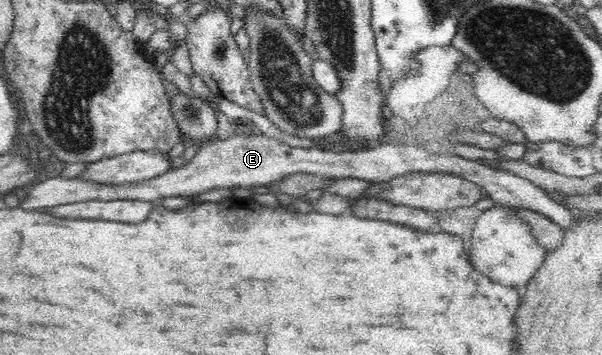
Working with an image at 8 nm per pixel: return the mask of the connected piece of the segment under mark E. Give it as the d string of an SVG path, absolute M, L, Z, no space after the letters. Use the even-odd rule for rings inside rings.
M244 127L236 135L230 133L225 140L218 138L204 145L200 145L191 162L173 170L168 170L158 177L140 181L138 183L122 183L122 185L102 185L93 181L84 181L76 178L61 178L55 172L45 181L38 182L27 190L27 196L19 200L18 208L26 211L38 209L38 207L56 207L66 203L78 203L98 199L100 201L116 201L116 199L136 199L140 201L154 201L158 197L184 197L198 196L210 189L222 189L222 187L245 187L254 186L273 187L279 179L291 173L313 173L321 177L346 179L354 177L364 181L390 181L406 173L447 173L469 179L479 185L499 205L522 208L536 211L554 221L562 229L577 224L576 212L562 204L552 200L548 193L531 181L518 175L506 173L496 168L490 168L472 159L466 159L458 155L432 154L426 149L413 143L397 144L384 142L373 145L372 148L360 150L346 150L334 152L322 148L290 147L286 143L270 138L266 135L256 136L250 127Z

